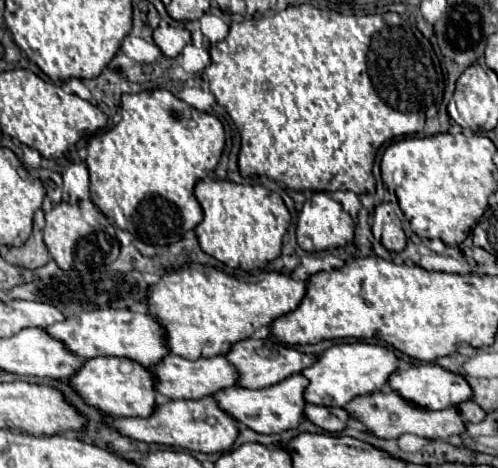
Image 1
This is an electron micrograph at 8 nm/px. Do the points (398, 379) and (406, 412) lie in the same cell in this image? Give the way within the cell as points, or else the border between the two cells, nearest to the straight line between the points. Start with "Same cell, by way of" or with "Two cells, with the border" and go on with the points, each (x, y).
Two cells, with the border (387, 389), (397, 391), (406, 401), (422, 409), (431, 409), (432, 411), (443, 411), (444, 409), (449, 409), (460, 405), (460, 403), (472, 400)

